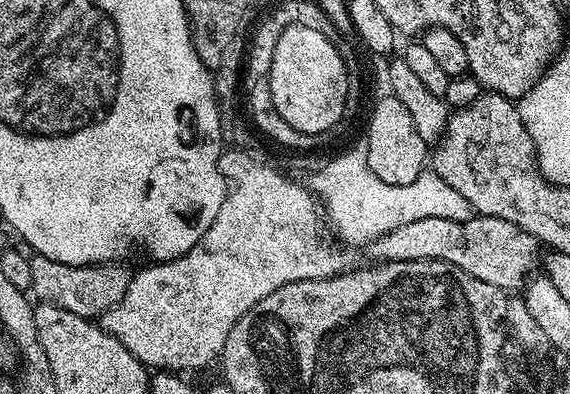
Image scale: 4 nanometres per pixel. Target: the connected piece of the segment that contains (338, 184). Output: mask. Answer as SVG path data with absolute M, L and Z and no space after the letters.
M360 141L357 147L352 147L349 151L334 156L313 177L310 187L326 212L326 219L331 230L348 245L357 245L356 243L371 245L378 237L389 235L399 226L410 225L410 221L422 221L422 217L446 217L450 221L466 221L474 215L470 201L466 201L462 193L450 189L450 185L446 185L446 181L442 181L442 177L438 177L431 169L423 171L418 178L410 181L410 185L386 185L386 181L381 181L374 174L374 169L370 169L368 145L364 141Z

